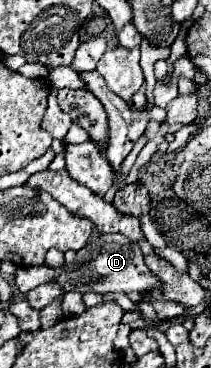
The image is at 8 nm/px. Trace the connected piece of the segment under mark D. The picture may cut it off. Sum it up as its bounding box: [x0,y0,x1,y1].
[56,233,164,293]

